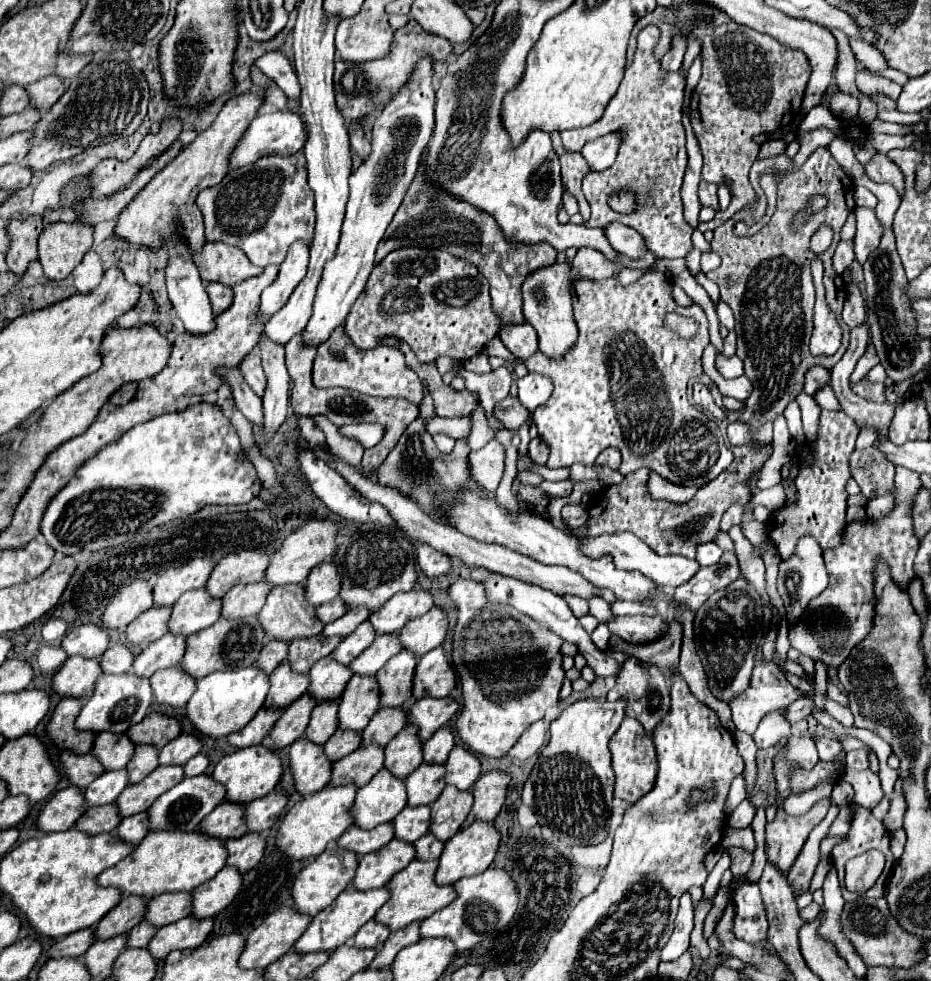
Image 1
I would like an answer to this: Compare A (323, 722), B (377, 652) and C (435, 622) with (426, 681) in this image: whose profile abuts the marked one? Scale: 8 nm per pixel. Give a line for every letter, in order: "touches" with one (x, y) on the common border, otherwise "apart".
A: apart
B: apart
C: touches (428, 652)

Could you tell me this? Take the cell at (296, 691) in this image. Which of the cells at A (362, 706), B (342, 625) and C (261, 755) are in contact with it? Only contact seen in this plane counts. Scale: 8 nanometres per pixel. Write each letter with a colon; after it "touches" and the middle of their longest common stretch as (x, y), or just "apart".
A: apart
B: apart
C: apart

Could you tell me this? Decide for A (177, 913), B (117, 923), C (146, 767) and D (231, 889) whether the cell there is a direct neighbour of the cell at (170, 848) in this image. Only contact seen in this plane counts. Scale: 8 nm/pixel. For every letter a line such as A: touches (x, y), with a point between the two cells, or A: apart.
A: touches (169, 892)
B: touches (136, 896)
C: apart
D: touches (208, 879)

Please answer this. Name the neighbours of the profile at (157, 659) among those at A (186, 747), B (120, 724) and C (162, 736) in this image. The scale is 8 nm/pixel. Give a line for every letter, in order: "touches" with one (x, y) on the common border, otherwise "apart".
A: apart
B: touches (138, 675)
C: apart

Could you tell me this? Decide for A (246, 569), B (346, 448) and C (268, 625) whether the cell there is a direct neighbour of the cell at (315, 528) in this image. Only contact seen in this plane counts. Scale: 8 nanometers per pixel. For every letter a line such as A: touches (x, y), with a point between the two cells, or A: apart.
A: touches (266, 568)
B: apart
C: touches (287, 584)

